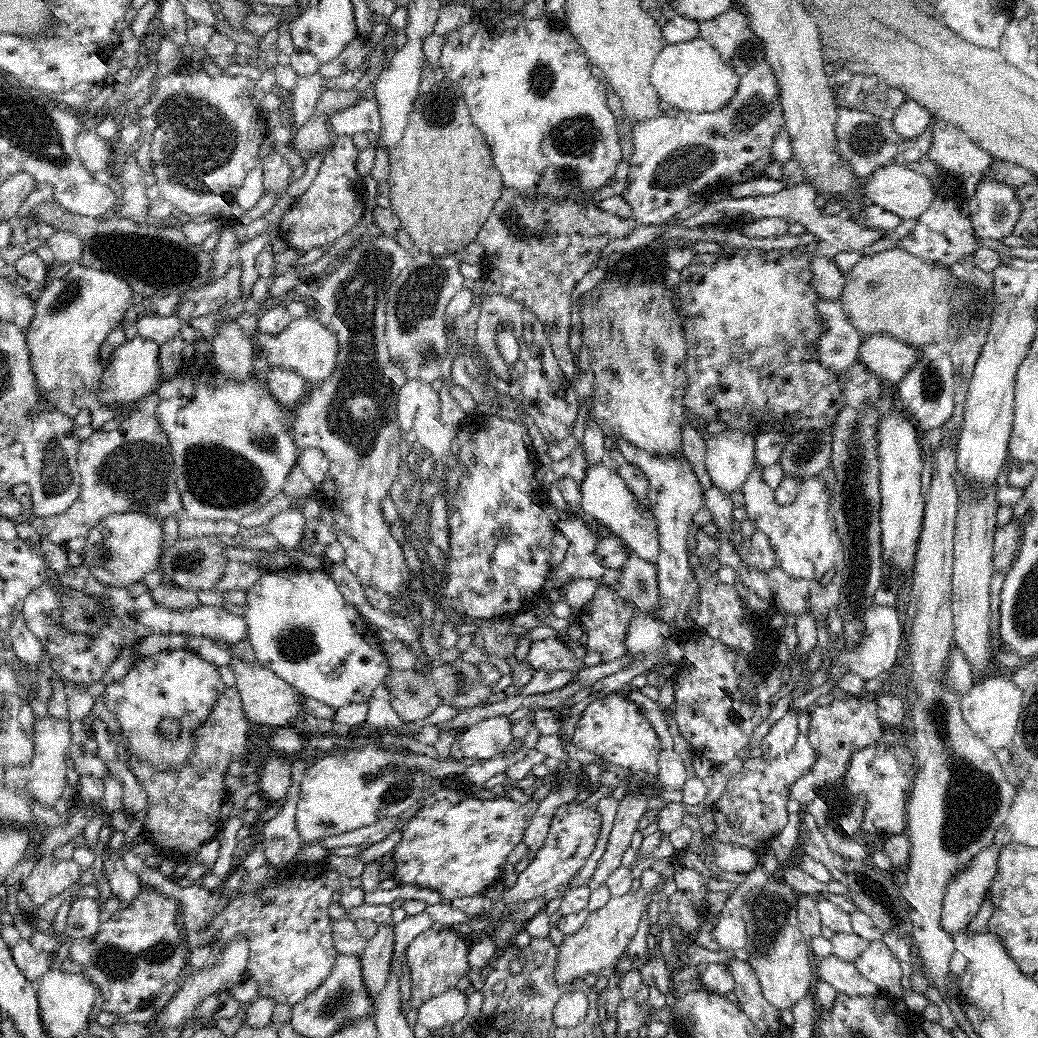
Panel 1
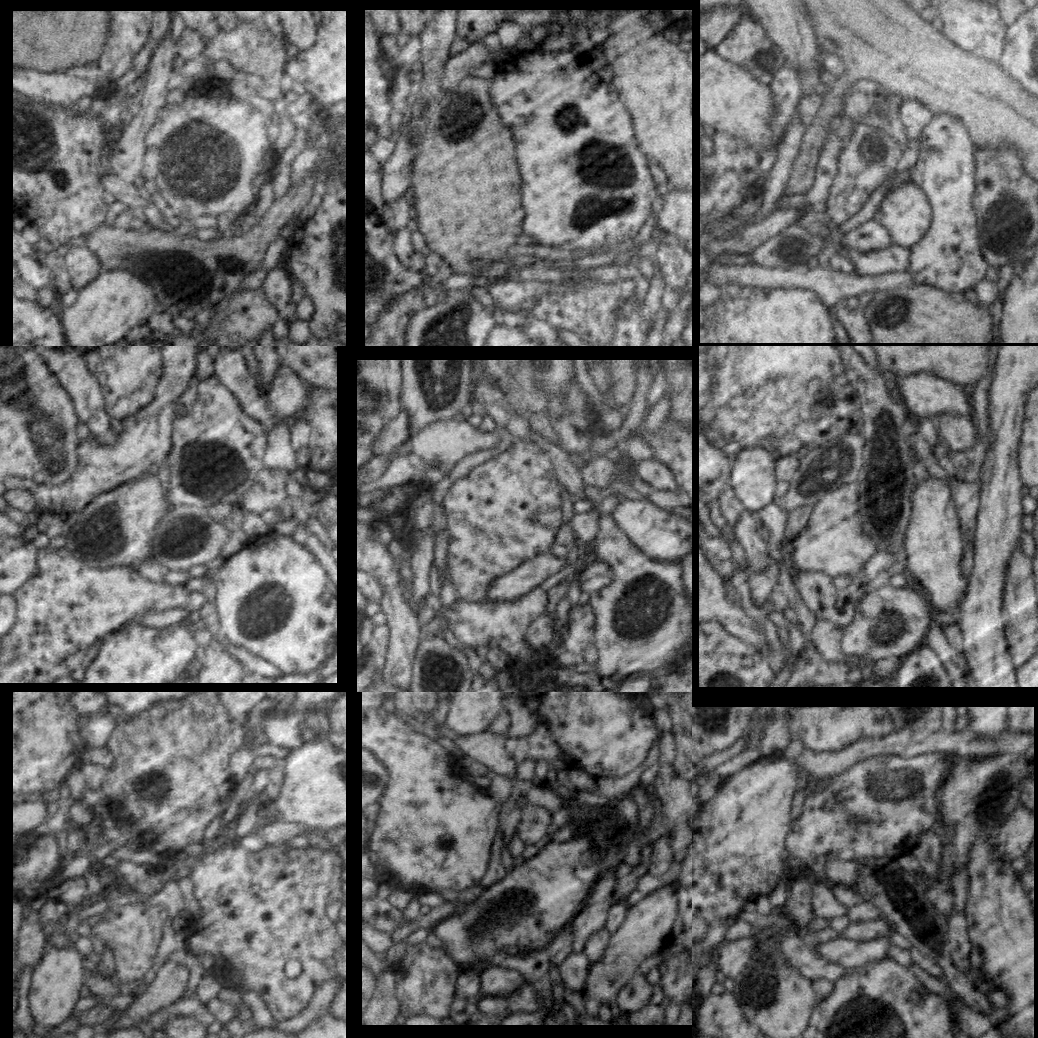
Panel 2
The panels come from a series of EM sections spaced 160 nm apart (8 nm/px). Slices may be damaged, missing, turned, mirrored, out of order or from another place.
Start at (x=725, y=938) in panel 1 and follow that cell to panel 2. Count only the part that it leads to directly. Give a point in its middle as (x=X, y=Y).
(x=736, y=957)

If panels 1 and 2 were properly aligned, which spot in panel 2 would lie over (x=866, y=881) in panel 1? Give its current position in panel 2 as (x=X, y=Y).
(x=870, y=863)

